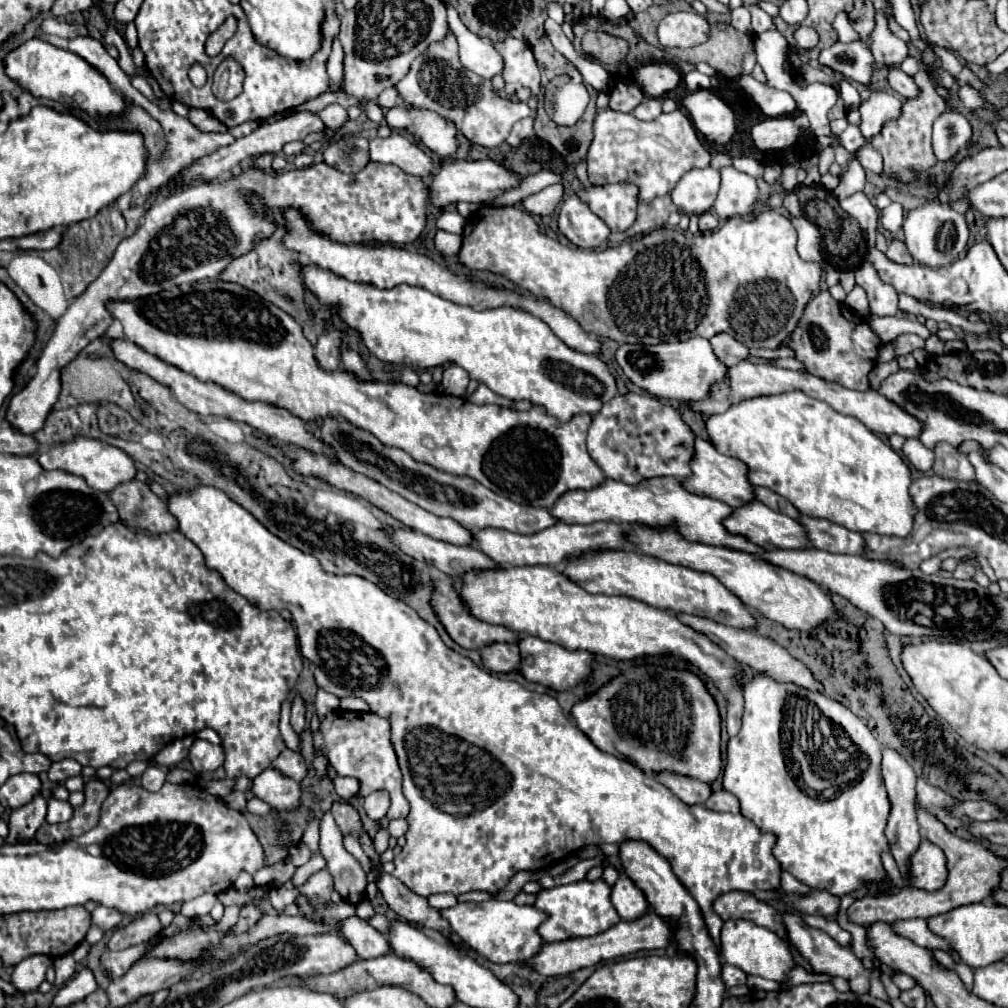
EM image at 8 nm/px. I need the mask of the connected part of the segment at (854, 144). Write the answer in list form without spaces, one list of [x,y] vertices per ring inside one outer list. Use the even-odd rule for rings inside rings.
[[[849,125],[849,127],[839,135],[839,141],[841,141],[841,145],[843,145],[847,151],[851,151],[851,153],[855,153],[855,151],[865,143],[857,125]]]

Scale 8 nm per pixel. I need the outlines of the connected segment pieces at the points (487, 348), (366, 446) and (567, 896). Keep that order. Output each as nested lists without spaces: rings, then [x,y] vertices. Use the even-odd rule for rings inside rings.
[[[301,265],[301,273],[305,285],[319,301],[339,307],[341,319],[361,333],[365,347],[381,361],[413,369],[455,363],[497,395],[545,407],[559,421],[569,421],[579,413],[597,415],[603,403],[619,395],[617,381],[607,363],[597,355],[567,347],[545,321],[521,309],[497,307],[475,311],[421,287],[397,285],[393,289],[377,289],[373,285],[351,283],[315,265]],[[581,373],[591,375],[603,385],[601,395],[589,391],[589,383],[583,383]]]
[[[325,419],[321,429],[315,429],[313,423],[307,423],[307,425],[309,425],[309,431],[313,431],[319,439],[329,443],[337,451],[337,459],[345,467],[379,481],[381,485],[389,487],[391,491],[399,493],[411,503],[431,511],[433,515],[451,517],[459,521],[469,531],[481,531],[483,527],[499,527],[511,533],[533,535],[535,531],[543,531],[543,527],[551,527],[559,521],[551,515],[549,509],[519,505],[507,497],[493,493],[491,489],[483,487],[479,481],[471,477],[453,477],[449,473],[437,471],[431,465],[417,463],[405,451],[383,445],[377,437],[373,437],[371,433],[363,429],[353,427],[345,419]]]
[[[579,881],[579,883],[571,883],[571,885],[559,885],[553,889],[543,889],[537,895],[535,907],[543,909],[549,919],[541,923],[539,927],[539,935],[545,941],[565,941],[571,937],[591,937],[597,933],[607,931],[609,927],[617,925],[621,919],[615,913],[615,907],[611,905],[611,887],[603,881]]]

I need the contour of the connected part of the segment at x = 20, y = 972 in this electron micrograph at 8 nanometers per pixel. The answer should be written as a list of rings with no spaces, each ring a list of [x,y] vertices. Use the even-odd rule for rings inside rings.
[[[31,955],[17,963],[11,973],[11,983],[19,993],[35,991],[45,981],[45,971],[51,959],[47,955]]]

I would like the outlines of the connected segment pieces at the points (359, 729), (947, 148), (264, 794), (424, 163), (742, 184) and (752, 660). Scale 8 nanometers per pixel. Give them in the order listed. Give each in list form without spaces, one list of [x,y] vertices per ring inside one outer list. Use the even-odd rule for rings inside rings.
[[[335,709],[321,719],[319,731],[327,747],[329,765],[337,775],[359,779],[359,797],[367,797],[375,789],[385,789],[391,793],[391,819],[405,817],[409,813],[409,803],[401,791],[401,769],[397,763],[395,749],[391,747],[391,723],[375,713],[355,713]]]
[[[953,107],[947,109],[933,125],[933,151],[939,161],[953,159],[971,143],[971,125]]]
[[[265,769],[253,779],[253,793],[275,811],[295,811],[301,807],[301,785],[277,769]]]
[[[393,133],[387,139],[373,139],[371,161],[393,163],[401,167],[405,173],[417,177],[429,177],[433,173],[431,157],[427,157],[419,145],[415,145],[401,133]]]
[[[723,167],[719,169],[719,173],[721,173],[721,189],[713,205],[715,213],[721,219],[753,213],[755,201],[759,197],[755,179],[737,171],[735,167]]]
[[[679,615],[679,619],[705,633],[713,643],[717,643],[719,647],[723,647],[731,657],[735,657],[739,663],[743,665],[749,665],[751,669],[759,671],[759,673],[765,673],[769,675],[771,679],[779,681],[779,683],[795,683],[797,687],[803,687],[803,689],[809,689],[809,691],[819,691],[823,693],[823,683],[819,683],[813,673],[809,671],[809,667],[805,663],[801,663],[799,659],[795,659],[785,647],[781,647],[779,643],[775,643],[773,639],[769,637],[761,637],[753,631],[743,631],[743,629],[733,629],[733,627],[727,627],[727,625],[721,625],[721,623],[715,623],[711,619],[703,619],[703,617],[695,617],[695,615]]]

